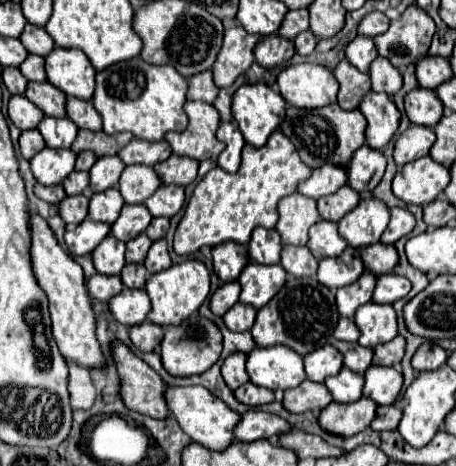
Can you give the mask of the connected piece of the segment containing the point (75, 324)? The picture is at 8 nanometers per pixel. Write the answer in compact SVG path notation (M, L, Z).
M30 210L30 234L32 234L32 248L30 248L32 270L34 270L34 276L36 276L38 286L40 286L40 288L44 290L44 294L48 296L48 302L50 302L50 316L52 316L52 334L54 334L54 338L56 338L56 342L58 342L58 348L60 348L62 356L64 356L68 362L74 360L74 362L78 362L78 364L84 366L84 368L102 366L102 364L104 364L104 358L102 358L100 344L98 344L96 334L94 334L94 332L96 332L96 324L94 324L92 300L90 300L90 296L88 296L88 292L86 292L84 274L82 274L80 264L74 262L72 256L66 254L66 252L58 246L58 242L56 242L56 238L54 238L52 230L50 230L50 226L48 226L48 222L46 222L36 210Z

